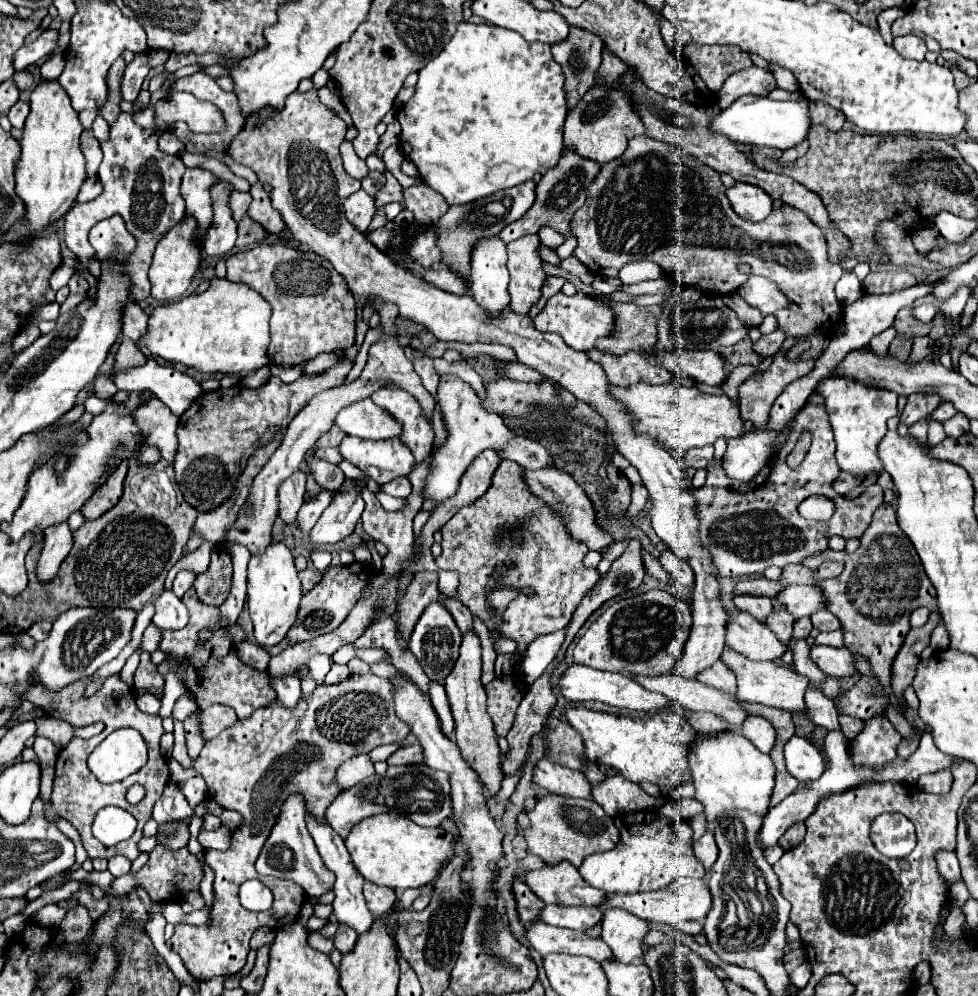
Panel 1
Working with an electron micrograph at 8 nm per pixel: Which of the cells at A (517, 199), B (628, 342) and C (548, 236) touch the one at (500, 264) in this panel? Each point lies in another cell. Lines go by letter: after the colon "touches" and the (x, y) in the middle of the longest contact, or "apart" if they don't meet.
A: touches (473, 246)
B: apart
C: apart

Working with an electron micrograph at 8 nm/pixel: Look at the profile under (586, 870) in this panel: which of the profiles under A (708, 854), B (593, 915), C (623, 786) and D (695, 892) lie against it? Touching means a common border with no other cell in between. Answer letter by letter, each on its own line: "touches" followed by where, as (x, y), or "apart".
A: touches (698, 858)
B: apart
C: touches (636, 811)
D: touches (657, 889)

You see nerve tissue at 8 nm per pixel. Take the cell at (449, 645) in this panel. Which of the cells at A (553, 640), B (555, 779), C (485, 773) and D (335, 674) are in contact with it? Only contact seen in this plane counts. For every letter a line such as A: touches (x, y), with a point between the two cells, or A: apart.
A: apart
B: apart
C: touches (456, 658)
D: apart

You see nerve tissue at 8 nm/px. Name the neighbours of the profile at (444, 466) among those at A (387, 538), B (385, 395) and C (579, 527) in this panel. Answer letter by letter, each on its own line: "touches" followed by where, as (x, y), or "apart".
A: touches (424, 480)
B: touches (431, 451)
C: touches (539, 467)

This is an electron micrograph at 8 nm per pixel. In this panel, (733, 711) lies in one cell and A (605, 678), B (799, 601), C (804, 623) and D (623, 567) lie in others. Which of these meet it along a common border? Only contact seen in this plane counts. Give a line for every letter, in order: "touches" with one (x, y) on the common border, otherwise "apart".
A: touches (652, 691)
B: apart
C: apart
D: apart

